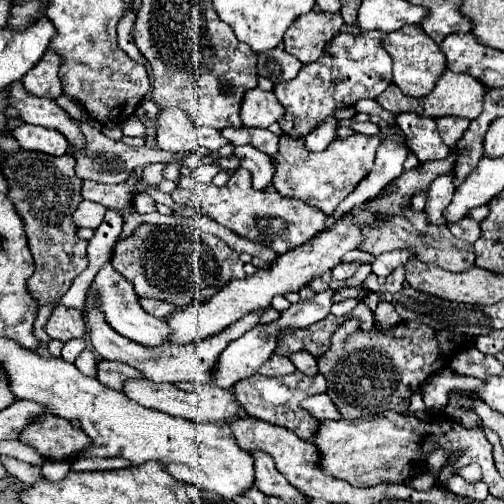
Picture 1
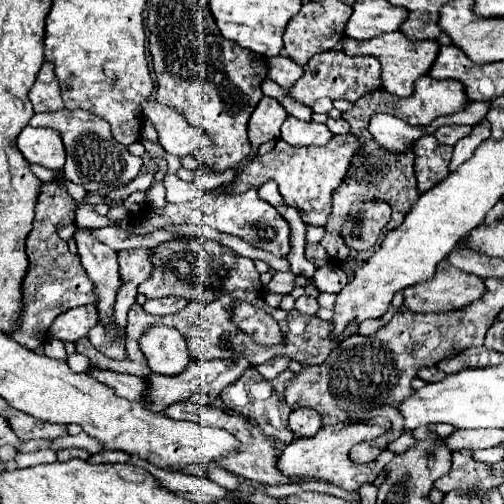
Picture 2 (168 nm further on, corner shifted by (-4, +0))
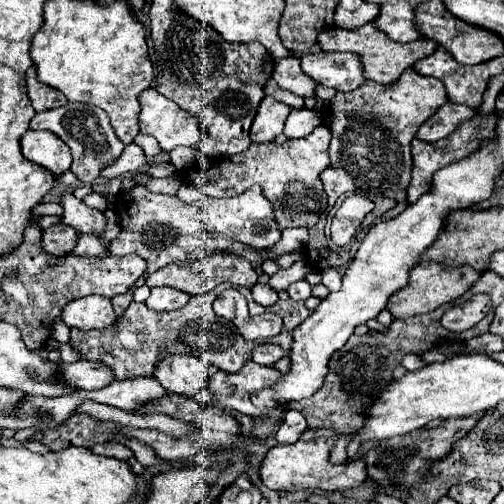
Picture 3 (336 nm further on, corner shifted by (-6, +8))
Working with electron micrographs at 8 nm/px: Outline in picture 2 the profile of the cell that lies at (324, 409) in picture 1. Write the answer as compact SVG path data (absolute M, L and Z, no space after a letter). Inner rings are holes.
M294 410L290 414L288 428L294 434L300 434L300 438L310 438L320 430L320 414L312 410Z

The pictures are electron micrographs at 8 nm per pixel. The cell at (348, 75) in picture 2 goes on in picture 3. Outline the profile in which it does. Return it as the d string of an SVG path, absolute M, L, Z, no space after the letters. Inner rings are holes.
M314 52L302 56L302 70L322 86L352 92L366 82L360 56L352 52Z

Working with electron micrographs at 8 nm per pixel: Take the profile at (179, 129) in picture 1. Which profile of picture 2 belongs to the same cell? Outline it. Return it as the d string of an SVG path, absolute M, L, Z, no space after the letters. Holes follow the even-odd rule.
M152 98L142 102L142 116L156 128L160 146L168 154L186 156L212 144L212 140L206 136L204 130L192 126L174 108L164 106Z

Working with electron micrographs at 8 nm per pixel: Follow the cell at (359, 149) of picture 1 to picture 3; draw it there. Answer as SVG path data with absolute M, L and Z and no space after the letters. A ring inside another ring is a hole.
M322 124L308 138L286 140L282 146L276 146L274 142L252 144L242 154L234 154L214 162L212 158L202 158L188 170L184 170L180 176L196 184L206 196L214 198L238 196L252 184L260 184L264 196L274 206L274 216L282 230L296 226L312 228L318 222L320 214L326 210L326 192L322 188L320 174L330 166L328 144L330 130L326 128L326 124Z

